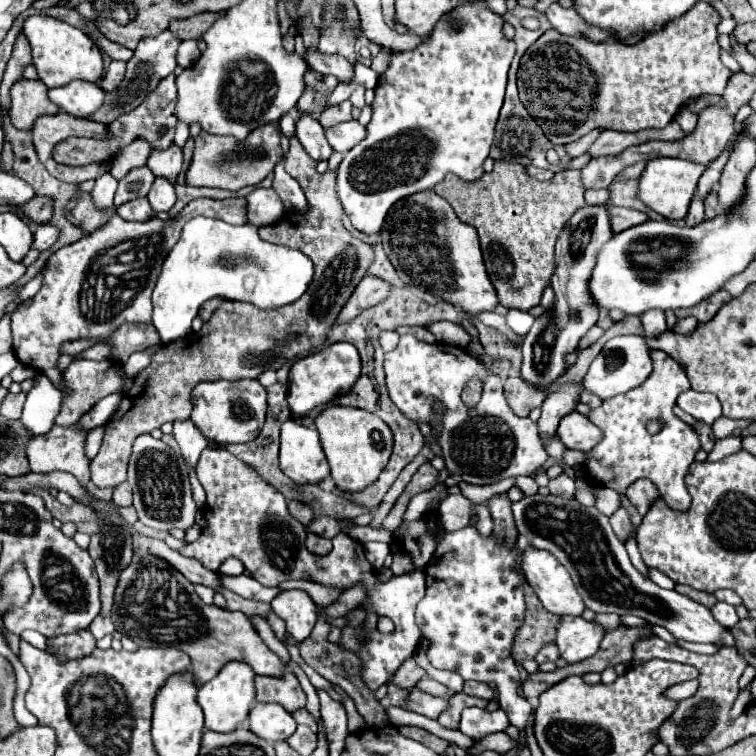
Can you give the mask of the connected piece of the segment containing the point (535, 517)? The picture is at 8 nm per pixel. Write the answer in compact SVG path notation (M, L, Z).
M540 495L536 497L522 497L520 501L512 503L514 511L514 521L516 529L522 537L530 541L532 547L546 549L550 551L570 573L578 593L584 599L584 605L592 609L594 613L620 613L620 615L636 615L646 619L648 623L662 625L666 627L674 637L696 641L696 643L718 643L722 641L724 645L734 645L734 639L726 627L722 627L710 613L708 607L692 601L690 597L680 595L674 589L662 589L656 583L652 583L646 575L642 575L630 561L626 547L622 541L618 541L616 533L610 529L608 517L600 513L596 507L584 507L576 499L564 499L560 495Z

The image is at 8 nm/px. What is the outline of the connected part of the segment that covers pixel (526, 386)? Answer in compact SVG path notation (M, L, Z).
M508 377L504 381L504 393L508 399L508 405L514 409L516 415L520 417L528 417L528 413L534 407L540 407L542 401L546 399L550 389L534 389L534 385L530 385L528 381L522 381L522 377Z

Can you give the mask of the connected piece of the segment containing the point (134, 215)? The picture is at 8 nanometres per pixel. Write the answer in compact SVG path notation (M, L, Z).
M134 199L134 201L128 201L124 205L120 205L116 209L116 213L126 219L126 221L146 221L150 217L154 217L154 211L148 203L148 199Z

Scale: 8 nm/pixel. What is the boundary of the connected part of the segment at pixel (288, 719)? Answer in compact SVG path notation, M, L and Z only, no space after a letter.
M254 703L248 715L250 729L266 741L284 741L296 731L294 717L276 703Z

